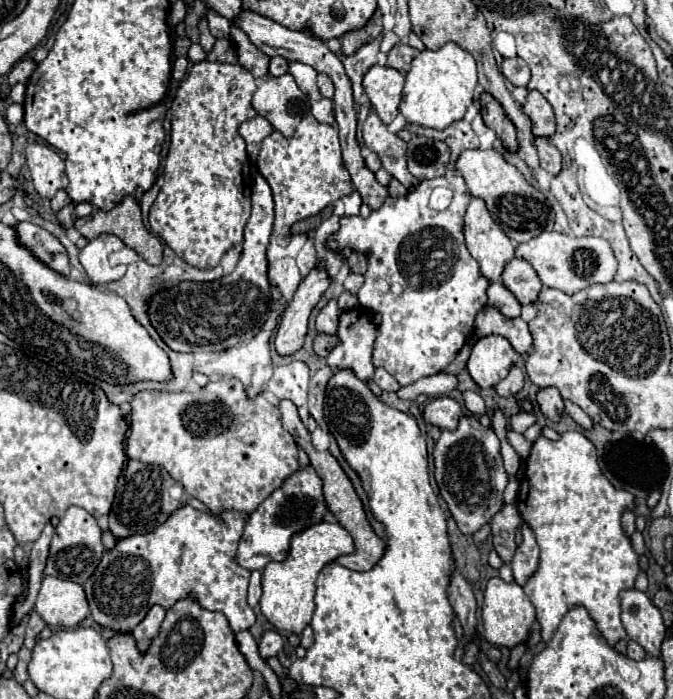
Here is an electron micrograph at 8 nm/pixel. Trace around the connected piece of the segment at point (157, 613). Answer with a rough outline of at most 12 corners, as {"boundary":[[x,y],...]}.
{"boundary":[[152,605],[134,627],[142,651],[158,635],[164,621],[164,607]]}

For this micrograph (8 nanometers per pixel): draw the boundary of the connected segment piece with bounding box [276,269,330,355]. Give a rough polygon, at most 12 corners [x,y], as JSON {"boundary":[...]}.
{"boundary":[[312,269],[284,309],[276,351],[304,345],[310,311],[330,277]]}

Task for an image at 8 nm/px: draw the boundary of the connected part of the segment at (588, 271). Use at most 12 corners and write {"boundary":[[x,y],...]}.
{"boundary":[[544,231],[516,247],[546,287],[568,295],[610,283],[600,237]]}

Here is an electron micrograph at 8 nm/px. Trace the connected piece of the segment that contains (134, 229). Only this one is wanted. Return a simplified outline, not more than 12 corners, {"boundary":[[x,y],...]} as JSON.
{"boundary":[[134,197],[112,211],[78,217],[74,227],[94,239],[118,235],[150,265],[160,265],[162,243],[146,231]]}

